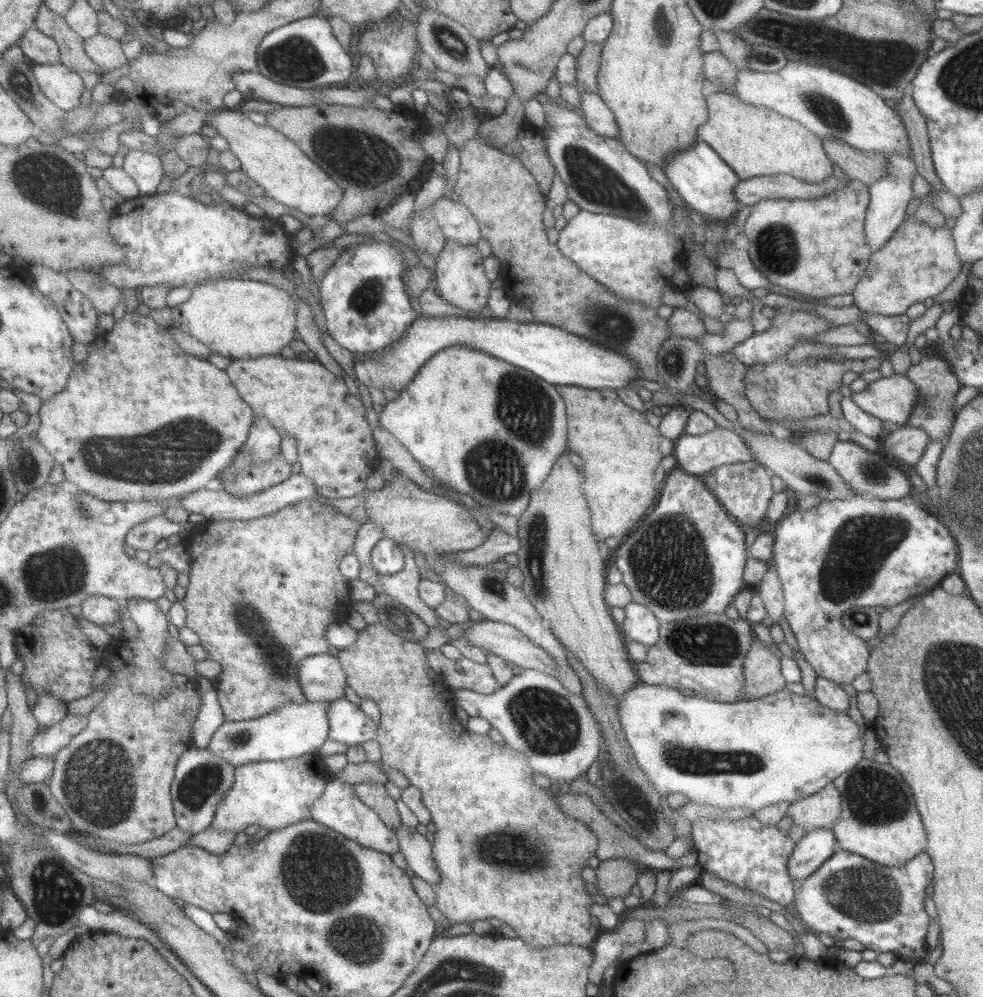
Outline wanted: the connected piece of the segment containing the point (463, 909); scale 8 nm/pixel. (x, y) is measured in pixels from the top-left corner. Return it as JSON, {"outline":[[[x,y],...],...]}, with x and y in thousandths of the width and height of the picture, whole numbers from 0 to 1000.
{"outline":[[[381,624],[376,627],[374,627],[372,630],[369,630],[366,633],[365,641],[361,644],[361,646],[357,647],[355,651],[349,652],[345,654],[344,660],[349,666],[349,670],[351,670],[351,676],[353,676],[353,684],[355,689],[365,698],[367,702],[375,702],[377,701],[383,705],[383,707],[387,710],[387,716],[389,718],[388,720],[388,726],[386,729],[385,734],[385,746],[388,749],[388,760],[391,762],[392,765],[394,765],[396,768],[399,768],[400,770],[404,770],[407,774],[410,774],[411,778],[414,778],[416,780],[416,783],[418,783],[418,788],[421,790],[424,790],[428,795],[428,804],[432,807],[432,810],[436,813],[437,816],[437,823],[440,824],[442,829],[444,830],[444,834],[442,835],[442,842],[438,847],[442,849],[442,862],[444,865],[444,869],[446,870],[446,873],[448,875],[448,884],[444,887],[440,887],[440,893],[444,897],[444,904],[443,909],[449,914],[449,917],[451,917],[451,921],[455,923],[455,927],[458,932],[466,933],[470,930],[472,926],[477,926],[483,923],[492,923],[492,922],[498,922],[504,921],[507,924],[510,924],[511,927],[516,928],[522,932],[525,937],[526,941],[529,941],[536,949],[539,949],[540,951],[558,951],[560,949],[565,949],[566,947],[581,947],[585,949],[591,949],[591,950],[598,950],[601,949],[601,947],[604,945],[604,943],[607,941],[607,938],[612,933],[608,929],[603,929],[601,927],[601,919],[599,919],[599,909],[601,909],[601,897],[597,895],[595,892],[595,884],[591,881],[591,872],[598,869],[597,863],[601,861],[601,859],[605,858],[606,855],[606,849],[608,848],[608,843],[606,842],[605,836],[594,825],[590,822],[587,822],[586,820],[580,819],[577,815],[574,815],[570,808],[568,807],[568,797],[571,796],[572,792],[569,793],[567,796],[558,797],[556,795],[557,793],[561,793],[560,790],[556,792],[554,790],[546,790],[541,784],[541,777],[540,769],[538,768],[536,759],[529,755],[527,752],[524,752],[523,750],[520,750],[516,745],[513,745],[510,747],[509,745],[504,745],[499,743],[499,741],[494,737],[486,737],[485,735],[477,734],[474,731],[469,731],[464,737],[460,735],[460,726],[459,723],[461,723],[461,708],[459,708],[459,704],[462,704],[462,702],[459,702],[459,694],[453,694],[453,688],[449,686],[449,684],[443,684],[438,678],[445,678],[438,670],[436,670],[436,666],[434,666],[434,660],[432,660],[432,650],[430,648],[427,648],[426,646],[418,645],[416,642],[413,642],[412,640],[409,640],[408,638],[405,638],[402,636],[402,633],[399,633],[395,628],[392,628],[388,624]]]}

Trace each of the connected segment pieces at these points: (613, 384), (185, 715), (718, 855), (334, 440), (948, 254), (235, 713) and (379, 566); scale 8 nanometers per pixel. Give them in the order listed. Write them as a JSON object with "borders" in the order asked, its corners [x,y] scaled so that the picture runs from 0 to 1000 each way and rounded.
{"borders":[[[[449,317],[422,321],[408,341],[388,352],[383,352],[383,355],[361,361],[361,375],[365,382],[373,387],[384,388],[389,392],[396,388],[405,392],[410,391],[410,395],[412,395],[413,387],[418,383],[418,379],[421,378],[424,371],[428,370],[446,351],[452,350],[455,346],[483,348],[504,359],[537,371],[540,375],[562,386],[587,386],[597,390],[625,392],[627,389],[639,389],[640,385],[647,381],[647,375],[649,375],[647,363],[638,356],[616,347],[606,346],[604,343],[581,335],[572,329],[554,324],[533,324],[499,317],[491,318],[491,320],[474,317]]],[[[134,600],[129,603],[130,617],[138,624],[141,634],[139,637],[133,637],[128,633],[117,640],[117,643],[112,646],[107,652],[107,658],[111,659],[111,666],[115,677],[114,690],[110,692],[107,701],[103,706],[97,708],[91,716],[91,728],[84,734],[77,736],[70,748],[67,748],[63,753],[60,753],[57,759],[57,769],[54,774],[54,779],[51,781],[50,790],[52,790],[55,799],[67,810],[69,817],[72,819],[75,831],[79,835],[95,836],[102,840],[118,843],[127,847],[141,847],[153,844],[157,841],[168,839],[173,832],[181,828],[179,821],[177,804],[175,801],[175,788],[178,784],[180,774],[180,767],[185,756],[194,750],[197,750],[197,743],[195,740],[195,728],[202,718],[204,712],[204,697],[201,695],[201,686],[196,680],[190,677],[176,677],[168,673],[166,669],[166,658],[170,656],[170,640],[172,640],[171,633],[171,615],[165,614],[164,610],[160,608],[157,601]]],[[[766,818],[750,822],[719,820],[705,823],[703,828],[704,847],[714,874],[805,911],[810,885],[803,881],[799,864],[809,846],[801,840],[799,834],[790,834],[789,827],[774,827]]],[[[272,356],[238,360],[230,372],[258,413],[271,417],[286,436],[291,435],[300,441],[306,473],[323,487],[329,498],[355,499],[372,493],[373,481],[383,472],[389,458],[380,439],[380,428],[374,419],[374,409],[355,393],[351,381],[339,375],[327,362],[308,357],[288,359],[286,356]]],[[[923,216],[906,239],[885,255],[877,278],[868,289],[867,306],[876,313],[898,317],[921,314],[931,304],[938,304],[943,310],[950,305],[950,298],[965,288],[976,271],[977,259],[969,247],[966,224],[959,229],[945,229]]],[[[308,502],[300,506],[283,512],[278,516],[258,520],[257,522],[223,522],[213,523],[213,528],[207,534],[198,534],[198,540],[194,542],[193,553],[195,556],[195,571],[192,574],[194,586],[190,589],[189,604],[186,606],[190,612],[190,626],[188,628],[197,635],[213,656],[214,662],[219,662],[227,669],[227,674],[221,678],[217,684],[223,693],[223,705],[229,715],[229,723],[245,724],[247,722],[258,722],[268,718],[280,715],[296,705],[310,706],[314,704],[311,700],[308,688],[304,684],[304,669],[310,661],[329,657],[335,654],[337,646],[333,642],[333,632],[339,624],[349,624],[353,622],[361,603],[357,602],[357,591],[347,572],[348,560],[361,552],[361,542],[363,542],[363,532],[366,524],[359,519],[342,513],[335,508],[331,508],[325,502]]],[[[390,538],[377,554],[378,568],[385,576],[404,576],[412,570],[412,556],[406,545],[399,540]]]]}

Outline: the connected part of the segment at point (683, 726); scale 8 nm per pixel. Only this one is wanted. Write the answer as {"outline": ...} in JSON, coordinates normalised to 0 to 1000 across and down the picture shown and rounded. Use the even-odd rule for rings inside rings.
{"outline":[[[653,685],[633,697],[628,706],[631,732],[654,777],[674,799],[695,796],[705,806],[721,806],[736,812],[760,810],[768,814],[789,804],[806,805],[821,800],[845,787],[851,778],[858,777],[877,761],[877,735],[860,714],[849,714],[802,691],[779,696],[770,702],[746,705],[725,704],[698,698],[679,688]],[[752,756],[766,758],[766,764],[760,770],[750,770],[746,760]],[[733,762],[740,762],[744,770],[733,770],[733,766],[729,766]]]}

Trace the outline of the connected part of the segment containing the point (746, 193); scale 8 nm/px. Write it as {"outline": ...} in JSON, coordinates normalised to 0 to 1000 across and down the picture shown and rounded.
{"outline":[[[803,176],[768,177],[753,180],[746,189],[746,200],[753,206],[766,207],[772,201],[780,199],[815,199],[823,201],[841,197],[847,191],[856,191],[858,187],[864,185],[865,180],[858,176],[856,179],[843,177],[835,184],[823,185],[813,182]]]}

